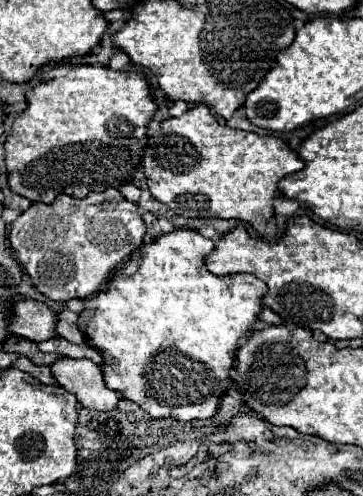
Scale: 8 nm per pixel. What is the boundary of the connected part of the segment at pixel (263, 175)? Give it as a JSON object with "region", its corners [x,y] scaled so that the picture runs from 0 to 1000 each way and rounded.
{"region":[[[565,210],[515,222],[493,238],[449,242],[444,262],[405,278],[394,306],[394,339],[421,399],[460,411],[482,431],[521,440],[653,440],[680,452],[702,448],[702,440],[725,452],[752,444],[752,403],[769,363],[824,347],[835,335],[840,331],[818,306],[807,306],[774,278],[609,254]]]}

